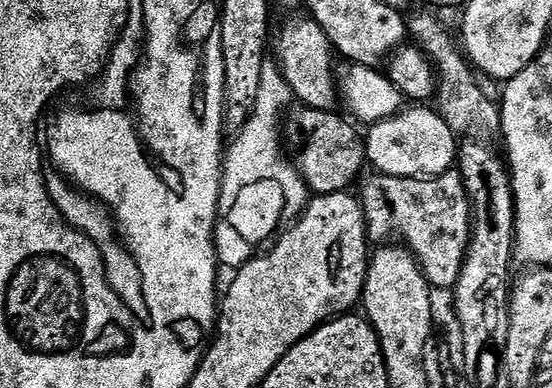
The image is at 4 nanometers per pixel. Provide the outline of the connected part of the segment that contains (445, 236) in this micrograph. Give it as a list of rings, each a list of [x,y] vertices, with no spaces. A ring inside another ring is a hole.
[[[452,168],[439,178],[394,178],[382,172],[374,176],[376,178],[364,177],[363,187],[361,182],[357,190],[357,197],[363,205],[363,215],[367,221],[368,239],[375,244],[398,240],[411,251],[415,261],[423,269],[423,275],[436,291],[450,291],[461,276],[467,245],[471,239],[471,205],[458,169]]]

